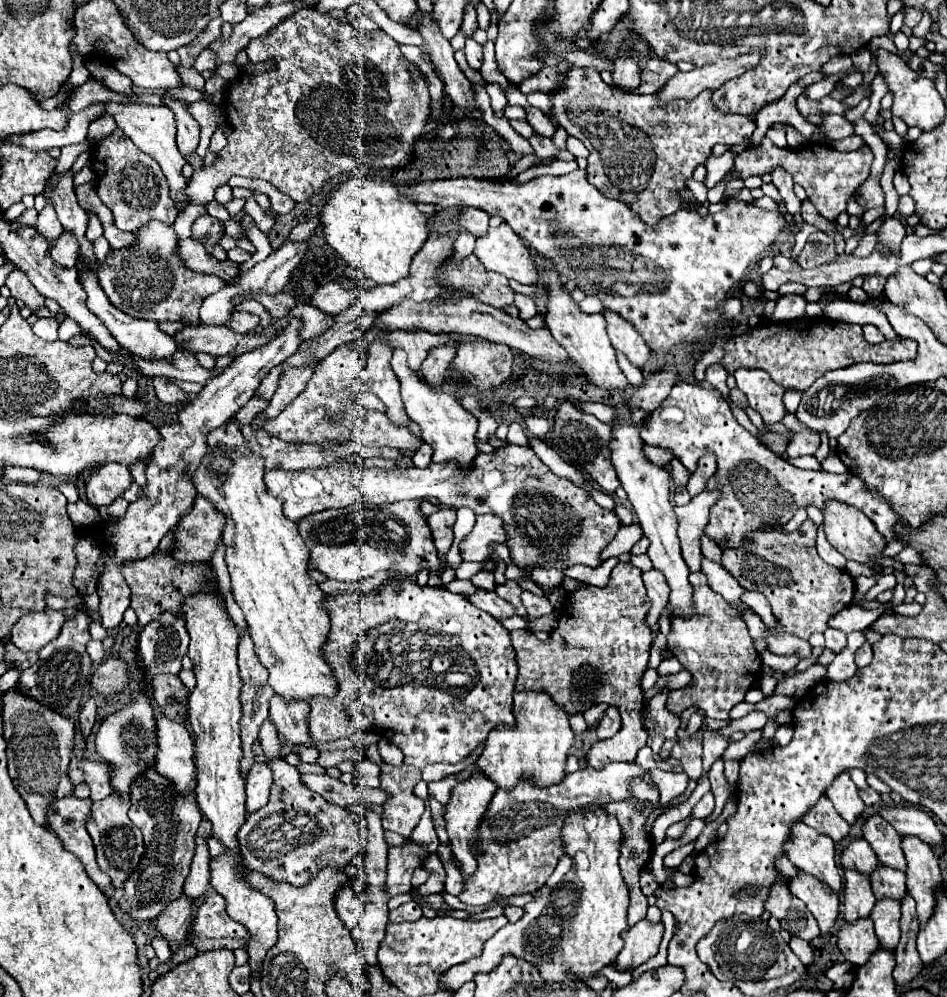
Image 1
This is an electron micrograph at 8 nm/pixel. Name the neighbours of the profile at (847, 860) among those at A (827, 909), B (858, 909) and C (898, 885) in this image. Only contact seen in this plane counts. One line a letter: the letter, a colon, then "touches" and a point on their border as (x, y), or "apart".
A: apart
B: touches (856, 869)
C: touches (874, 868)

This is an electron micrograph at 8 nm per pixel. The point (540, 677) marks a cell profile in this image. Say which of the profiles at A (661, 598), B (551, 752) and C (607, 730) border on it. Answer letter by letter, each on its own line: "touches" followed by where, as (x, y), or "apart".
A: touches (650, 605)
B: touches (549, 694)
C: touches (620, 724)

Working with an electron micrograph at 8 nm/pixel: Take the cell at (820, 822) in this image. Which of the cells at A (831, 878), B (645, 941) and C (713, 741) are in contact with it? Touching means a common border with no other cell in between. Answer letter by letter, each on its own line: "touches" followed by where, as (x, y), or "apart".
A: touches (818, 831)
B: apart
C: apart

